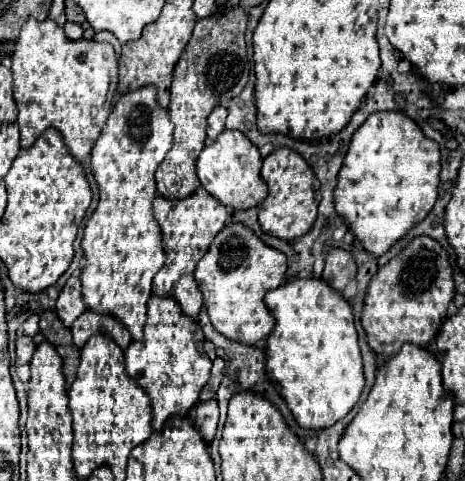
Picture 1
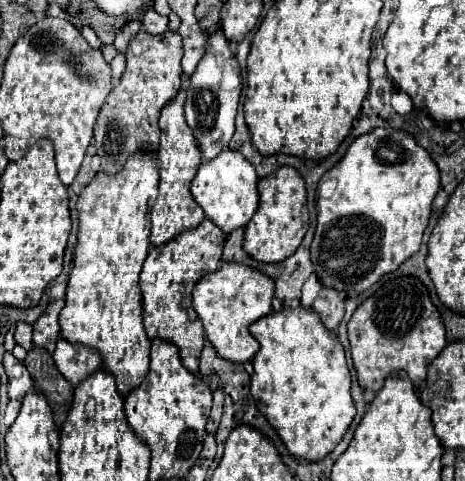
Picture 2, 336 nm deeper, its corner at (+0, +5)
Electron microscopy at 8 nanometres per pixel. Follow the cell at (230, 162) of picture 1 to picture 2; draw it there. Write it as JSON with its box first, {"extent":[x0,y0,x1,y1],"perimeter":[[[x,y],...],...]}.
{"extent":[190,149,258,233],"perimeter":[[[224,149],[220,157],[206,161],[200,165],[196,177],[192,179],[190,191],[196,203],[204,209],[206,219],[210,219],[224,233],[232,233],[234,229],[244,227],[258,209],[258,175],[254,167],[244,161],[244,155]]]}

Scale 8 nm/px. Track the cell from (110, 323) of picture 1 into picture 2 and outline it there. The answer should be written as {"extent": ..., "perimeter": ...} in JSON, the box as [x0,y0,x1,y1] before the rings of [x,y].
{"extent":[52,339,100,385],"perimeter":[[[58,339],[56,351],[52,355],[58,371],[72,383],[78,385],[86,377],[90,377],[94,371],[100,369],[100,357],[92,349],[84,345],[72,345],[68,341]]]}

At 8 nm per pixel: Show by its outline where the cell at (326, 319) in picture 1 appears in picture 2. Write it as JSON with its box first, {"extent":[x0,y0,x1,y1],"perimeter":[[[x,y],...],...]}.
{"extent":[250,309,356,461],"perimeter":[[[312,309],[280,311],[270,313],[250,325],[250,335],[260,343],[260,351],[254,355],[254,373],[250,379],[250,391],[258,403],[258,411],[276,429],[278,437],[284,441],[288,453],[304,461],[322,461],[348,431],[356,409],[350,397],[350,371],[346,367],[346,357],[340,341],[334,333],[328,333]]]}

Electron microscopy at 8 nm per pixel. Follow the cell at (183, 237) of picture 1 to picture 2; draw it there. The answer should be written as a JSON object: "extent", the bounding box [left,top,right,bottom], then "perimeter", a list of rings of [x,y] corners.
{"extent":[140,221,224,375],"perimeter":[[[202,221],[200,227],[184,231],[184,235],[178,235],[170,243],[152,247],[140,273],[144,329],[148,339],[162,339],[176,345],[182,365],[186,369],[192,369],[194,375],[198,373],[204,331],[200,319],[196,317],[196,311],[192,309],[192,289],[202,277],[214,273],[220,267],[224,239],[224,233],[216,225],[212,225],[212,221]]]}

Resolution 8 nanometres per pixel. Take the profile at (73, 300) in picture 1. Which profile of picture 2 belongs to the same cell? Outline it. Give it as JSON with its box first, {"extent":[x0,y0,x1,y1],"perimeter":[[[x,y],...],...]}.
{"extent":[34,301,64,353],"perimeter":[[[54,301],[46,307],[46,311],[40,315],[40,319],[34,323],[34,347],[48,349],[48,353],[54,353],[56,341],[60,337],[60,327],[58,327],[58,313],[64,307],[64,301]]]}

